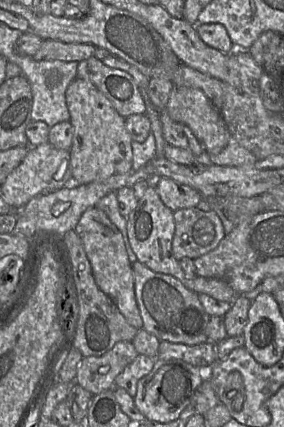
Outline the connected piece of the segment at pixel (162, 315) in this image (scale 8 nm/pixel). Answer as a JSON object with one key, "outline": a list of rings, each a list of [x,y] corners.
{"outline":[[[140,261],[132,264],[135,296],[143,329],[160,341],[197,345],[208,341],[206,328],[211,316],[205,311],[198,294],[186,288],[177,278],[157,273]]]}

